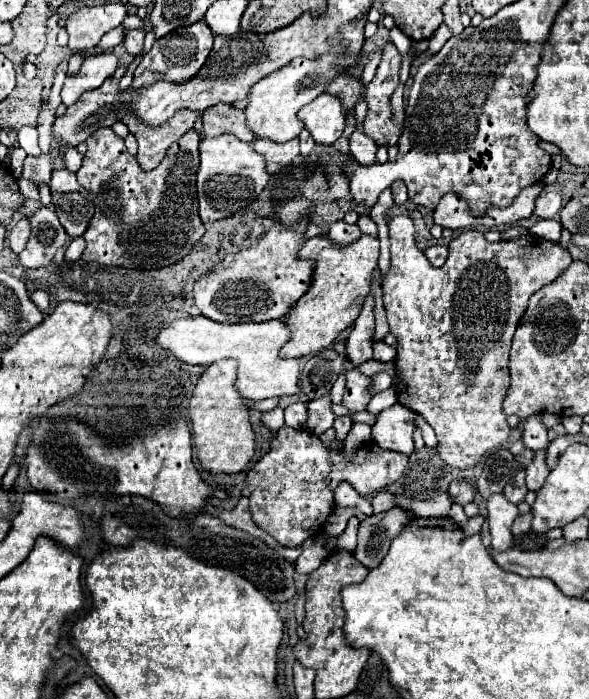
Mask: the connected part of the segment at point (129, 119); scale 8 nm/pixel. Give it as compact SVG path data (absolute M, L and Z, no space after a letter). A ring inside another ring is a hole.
M180 110L170 120L166 120L164 124L160 124L156 128L144 124L134 112L122 112L118 116L118 120L124 122L138 140L136 158L138 158L140 168L154 170L160 164L168 144L176 142L180 136L184 136L188 130L192 130L198 116L200 116L198 112Z

